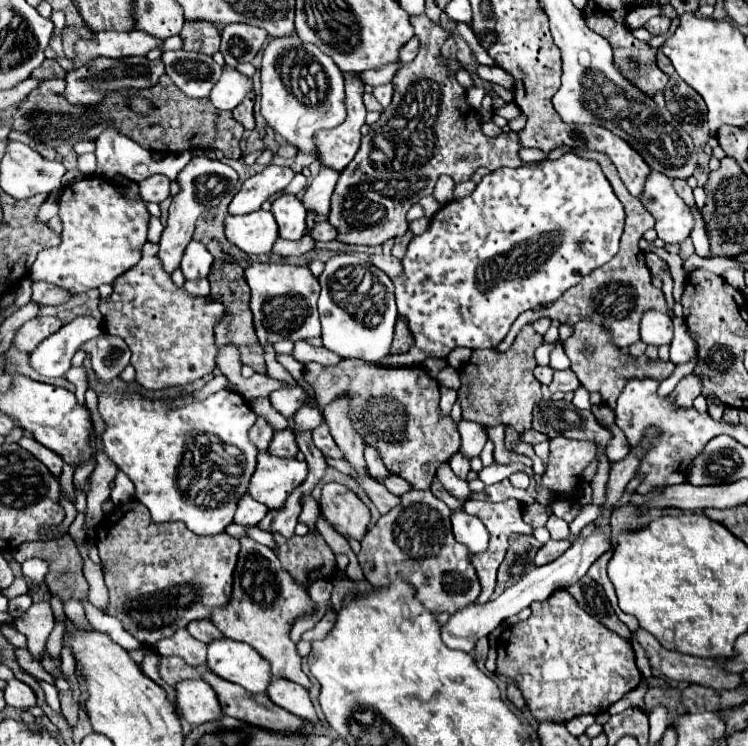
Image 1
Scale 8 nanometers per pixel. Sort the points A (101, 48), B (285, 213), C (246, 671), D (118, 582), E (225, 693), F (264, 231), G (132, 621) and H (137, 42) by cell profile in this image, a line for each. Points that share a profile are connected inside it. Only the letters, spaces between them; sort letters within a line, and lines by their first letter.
A H
B
C
D G
E
F

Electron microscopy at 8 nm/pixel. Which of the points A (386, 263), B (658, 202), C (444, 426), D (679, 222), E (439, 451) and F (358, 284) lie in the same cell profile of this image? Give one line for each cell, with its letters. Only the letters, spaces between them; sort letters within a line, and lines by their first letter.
A
B D
C E
F

